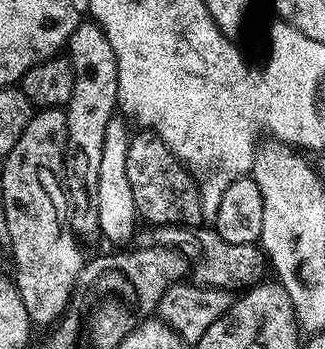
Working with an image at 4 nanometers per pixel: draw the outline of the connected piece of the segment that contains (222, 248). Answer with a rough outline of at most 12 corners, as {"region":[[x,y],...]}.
{"region":[[164,228],[197,285],[238,292],[266,272],[257,244],[231,244],[214,228]]}

